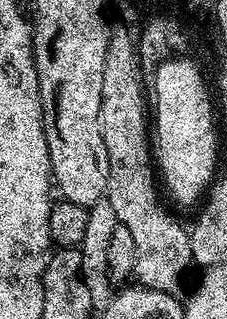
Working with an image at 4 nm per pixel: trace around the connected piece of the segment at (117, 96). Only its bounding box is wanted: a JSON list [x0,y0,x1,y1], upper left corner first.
[99,44,193,293]

